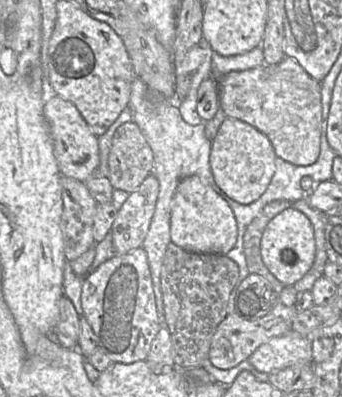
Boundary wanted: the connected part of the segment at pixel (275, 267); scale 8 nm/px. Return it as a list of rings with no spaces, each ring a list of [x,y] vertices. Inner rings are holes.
[[[286,209],[268,223],[262,235],[260,248],[265,266],[285,286],[279,294],[278,302],[285,306],[293,306],[298,294],[293,286],[310,270],[315,259],[316,244],[312,223],[302,212]]]

